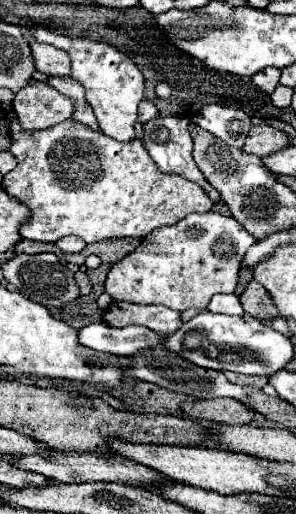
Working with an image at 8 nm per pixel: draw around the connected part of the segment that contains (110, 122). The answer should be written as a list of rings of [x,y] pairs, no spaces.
[[[30,27],[32,35],[42,41],[50,43],[62,51],[66,51],[72,59],[72,79],[84,85],[86,89],[86,101],[90,103],[100,129],[118,141],[132,141],[134,139],[134,123],[136,123],[136,109],[138,103],[144,99],[144,79],[138,67],[132,63],[132,59],[124,53],[118,53],[116,47],[98,43],[92,39],[82,37],[64,37],[58,33],[52,33],[42,27]]]

